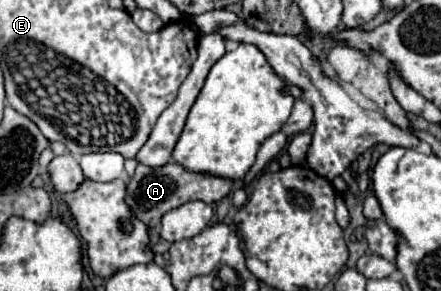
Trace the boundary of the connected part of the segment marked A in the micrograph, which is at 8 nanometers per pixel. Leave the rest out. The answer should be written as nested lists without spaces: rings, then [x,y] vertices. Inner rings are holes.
[[[169,161],[161,167],[145,167],[145,165],[137,165],[133,177],[127,179],[127,195],[125,195],[125,203],[129,205],[129,209],[133,211],[133,215],[137,219],[141,219],[149,229],[161,223],[161,217],[175,209],[181,207],[187,201],[205,201],[205,203],[215,203],[219,199],[223,199],[227,193],[231,191],[231,181],[221,179],[221,177],[211,177],[211,175],[203,175],[203,173],[191,173],[187,169],[183,169],[179,163]]]

